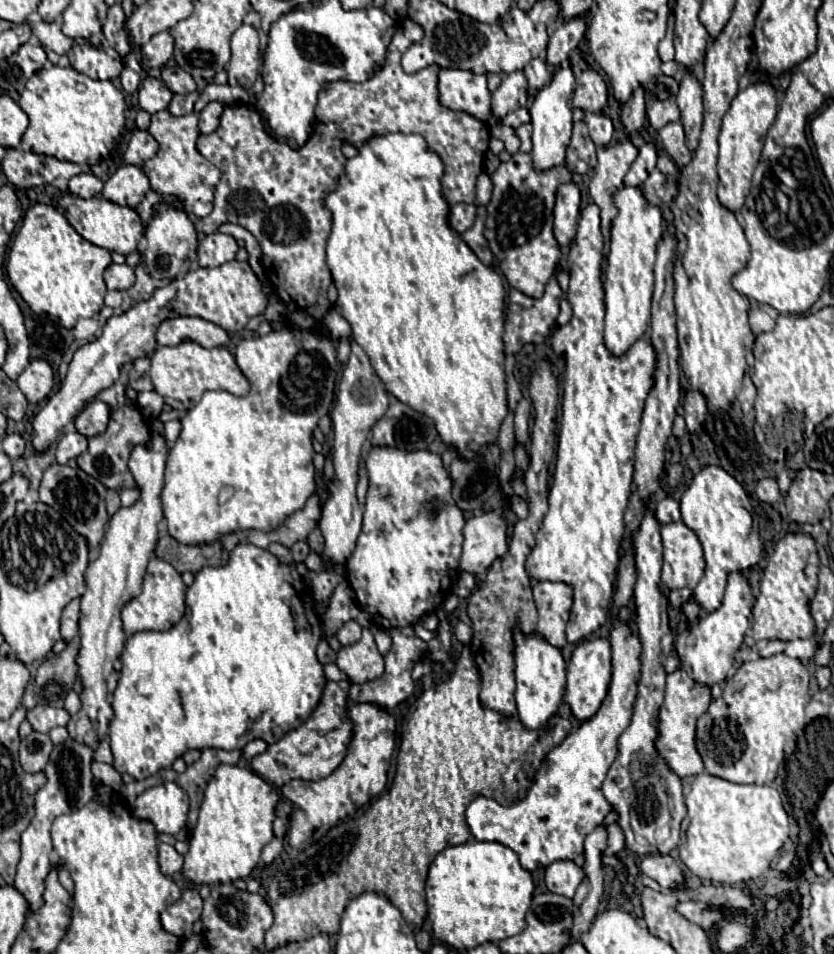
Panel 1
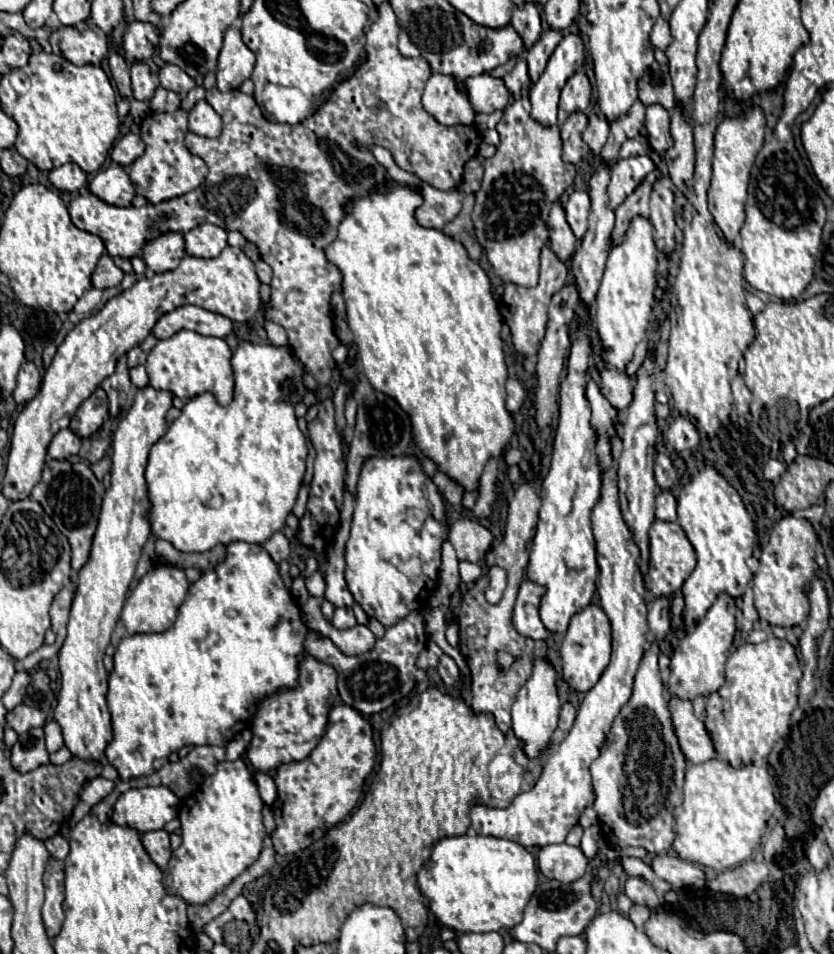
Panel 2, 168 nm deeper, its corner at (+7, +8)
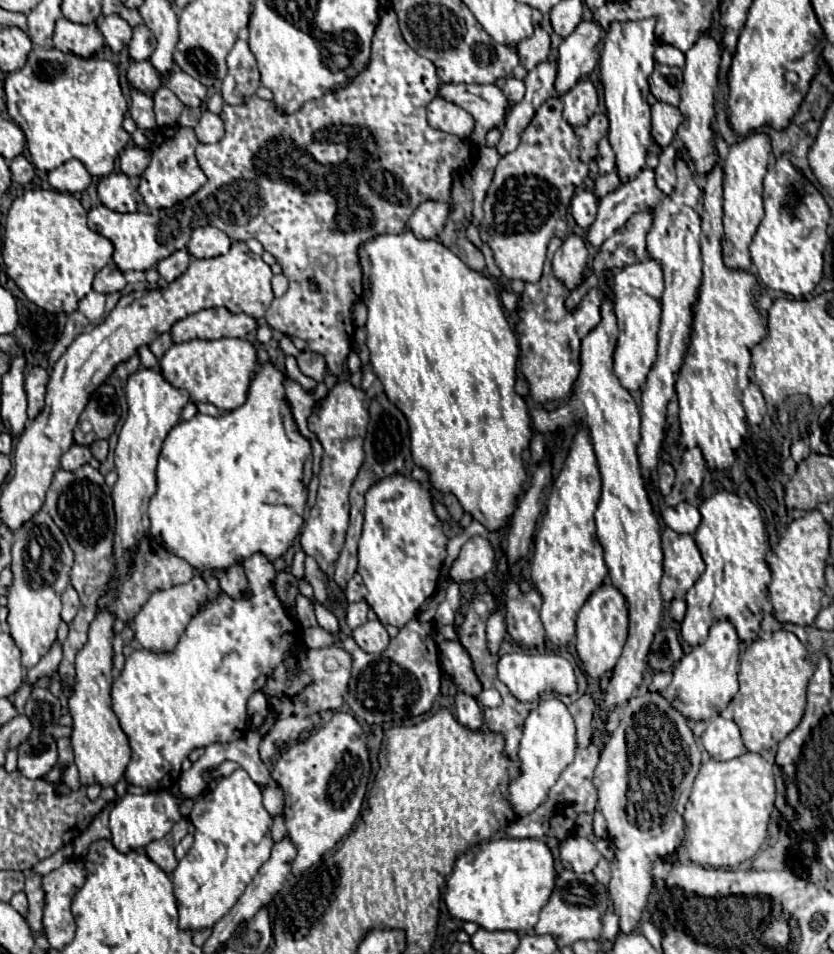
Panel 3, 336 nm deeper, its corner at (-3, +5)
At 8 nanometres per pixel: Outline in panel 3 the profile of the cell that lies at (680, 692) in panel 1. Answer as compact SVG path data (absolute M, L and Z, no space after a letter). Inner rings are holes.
M717 717L713 721L713 727L705 729L701 737L701 745L709 751L715 759L735 759L741 753L745 753L745 745L739 735L739 727L733 721L727 721L723 717Z

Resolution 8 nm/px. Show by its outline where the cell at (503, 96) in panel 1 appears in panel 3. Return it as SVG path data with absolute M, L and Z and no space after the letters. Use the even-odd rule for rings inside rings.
M439 85L439 97L463 107L475 119L475 129L469 137L473 145L485 145L485 133L499 127L507 115L507 99L497 85Z

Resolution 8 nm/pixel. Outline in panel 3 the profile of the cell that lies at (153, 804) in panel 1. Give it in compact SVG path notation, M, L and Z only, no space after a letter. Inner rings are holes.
M153 791L153 793L143 793L143 795L125 795L119 803L109 813L109 829L111 829L111 843L115 845L117 851L129 853L135 849L145 847L151 841L161 839L171 831L173 823L181 819L179 813L181 801L175 799L171 793L165 791Z

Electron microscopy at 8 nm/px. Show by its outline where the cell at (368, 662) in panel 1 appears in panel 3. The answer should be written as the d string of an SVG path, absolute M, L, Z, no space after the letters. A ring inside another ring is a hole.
M367 621L353 629L355 643L367 653L381 653L389 645L389 633L381 621Z

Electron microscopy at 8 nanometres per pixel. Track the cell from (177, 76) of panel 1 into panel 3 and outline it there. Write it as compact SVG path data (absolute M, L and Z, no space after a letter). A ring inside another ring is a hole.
M175 71L169 75L167 83L165 83L183 105L187 107L201 107L205 97L207 97L207 87L203 83L199 83L197 79L193 79L191 75L183 73L183 71Z

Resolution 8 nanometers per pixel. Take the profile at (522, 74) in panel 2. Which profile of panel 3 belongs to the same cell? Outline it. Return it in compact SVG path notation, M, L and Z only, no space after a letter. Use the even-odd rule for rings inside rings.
M507 77L507 79L505 79L505 85L501 87L501 91L505 93L507 101L513 105L513 103L519 103L519 99L523 99L523 95L525 95L525 85L523 85L523 81L519 81L519 79L515 79L515 77Z

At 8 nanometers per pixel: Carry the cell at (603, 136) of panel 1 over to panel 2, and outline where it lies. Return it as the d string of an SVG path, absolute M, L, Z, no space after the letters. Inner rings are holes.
M589 114L589 122L587 128L583 132L583 140L589 144L589 148L599 154L603 144L607 142L607 134L609 134L609 124L605 118L599 118L597 114Z

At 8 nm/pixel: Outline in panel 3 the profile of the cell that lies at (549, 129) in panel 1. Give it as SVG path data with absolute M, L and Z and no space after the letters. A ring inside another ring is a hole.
M581 21L577 29L563 39L557 59L557 95L567 93L585 73L591 73L599 61L597 43L601 27L595 21Z

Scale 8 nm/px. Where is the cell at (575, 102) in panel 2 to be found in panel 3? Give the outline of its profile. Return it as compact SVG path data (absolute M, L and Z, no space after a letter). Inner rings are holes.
M589 79L577 81L573 89L563 95L563 119L571 127L587 125L597 109L597 91Z

